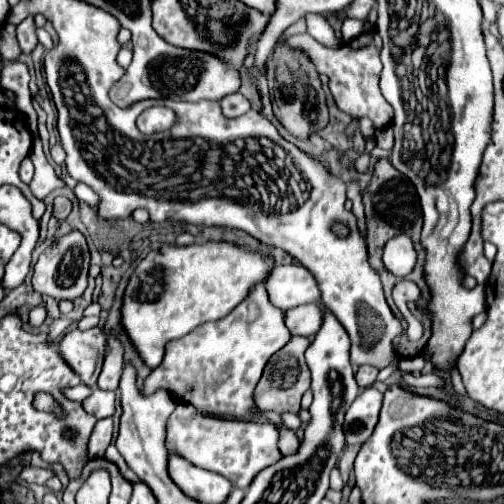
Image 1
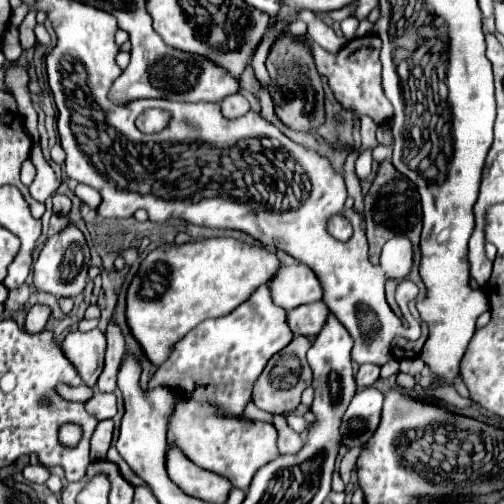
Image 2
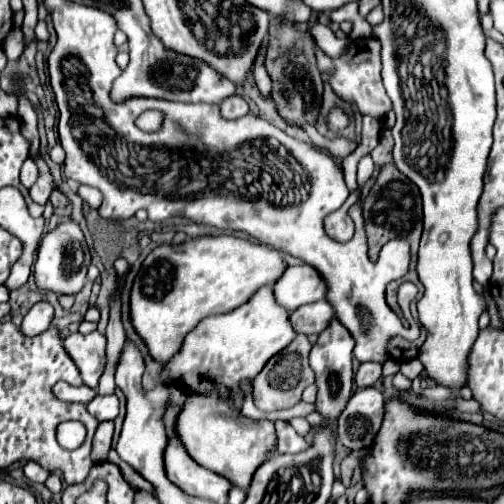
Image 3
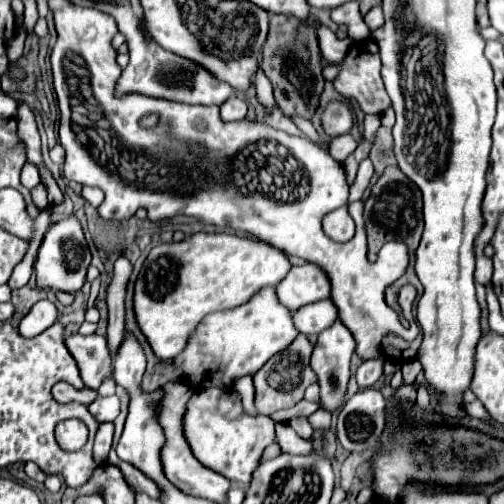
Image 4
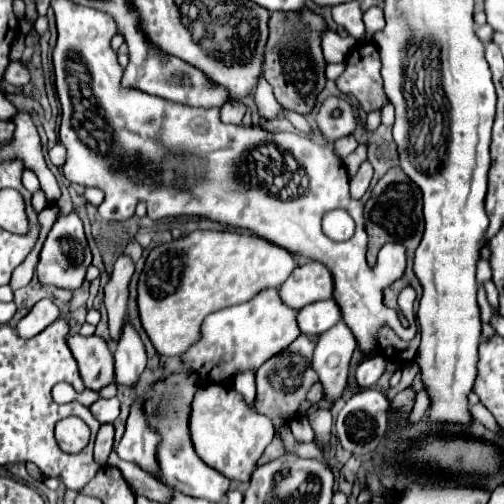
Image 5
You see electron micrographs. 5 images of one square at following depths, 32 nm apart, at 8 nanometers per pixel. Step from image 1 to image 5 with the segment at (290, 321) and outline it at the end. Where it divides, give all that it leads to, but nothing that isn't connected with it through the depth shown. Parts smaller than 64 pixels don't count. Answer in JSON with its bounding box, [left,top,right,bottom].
[296,300,342,336]

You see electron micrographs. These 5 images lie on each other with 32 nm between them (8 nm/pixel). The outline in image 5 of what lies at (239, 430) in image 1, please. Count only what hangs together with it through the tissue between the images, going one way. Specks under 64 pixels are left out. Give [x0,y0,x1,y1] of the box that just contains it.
[188,386,276,482]

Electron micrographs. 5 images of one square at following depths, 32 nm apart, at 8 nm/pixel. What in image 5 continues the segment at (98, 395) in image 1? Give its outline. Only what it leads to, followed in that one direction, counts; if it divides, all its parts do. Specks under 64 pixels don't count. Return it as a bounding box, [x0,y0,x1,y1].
[90,398,120,424]

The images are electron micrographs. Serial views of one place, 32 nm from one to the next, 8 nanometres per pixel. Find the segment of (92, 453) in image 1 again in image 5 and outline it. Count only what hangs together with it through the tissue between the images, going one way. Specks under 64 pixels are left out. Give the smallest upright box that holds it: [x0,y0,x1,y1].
[94,424,114,466]

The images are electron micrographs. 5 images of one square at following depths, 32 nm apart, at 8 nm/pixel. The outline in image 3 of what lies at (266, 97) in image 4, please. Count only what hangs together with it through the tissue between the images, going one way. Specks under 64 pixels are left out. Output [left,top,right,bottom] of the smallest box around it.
[254,46,270,96]

